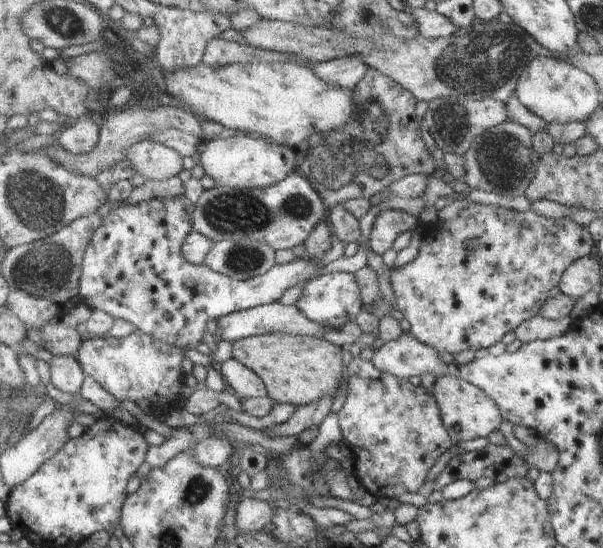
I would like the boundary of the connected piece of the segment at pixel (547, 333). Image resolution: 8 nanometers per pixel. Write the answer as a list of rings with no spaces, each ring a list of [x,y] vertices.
[[[531,317],[523,321],[518,328],[514,329],[515,339],[522,344],[531,341],[544,341],[564,335],[570,325],[570,317],[562,317],[558,320],[548,320],[544,317]]]

